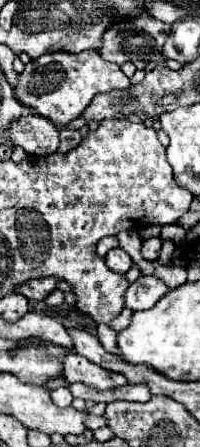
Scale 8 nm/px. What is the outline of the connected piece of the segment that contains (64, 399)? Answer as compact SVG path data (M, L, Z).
M58 388L58 390L52 390L50 394L52 394L54 404L56 404L56 406L60 406L60 408L70 406L70 404L72 404L72 400L74 400L74 396L70 394L70 390L68 390L68 388Z

